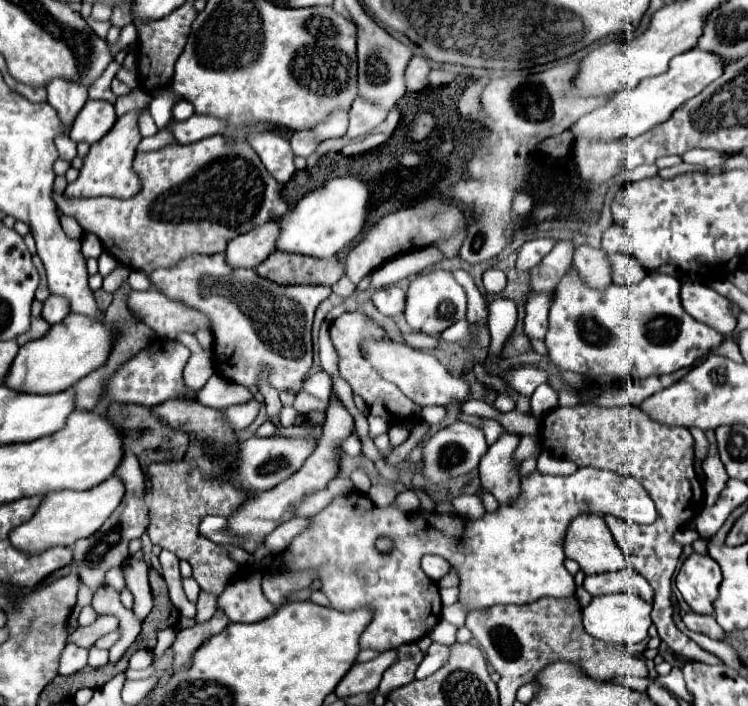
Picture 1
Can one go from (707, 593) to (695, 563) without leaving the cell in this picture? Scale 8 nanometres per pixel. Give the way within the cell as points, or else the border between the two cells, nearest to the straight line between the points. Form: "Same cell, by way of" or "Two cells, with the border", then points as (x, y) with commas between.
Same cell, by way of (705, 577)

